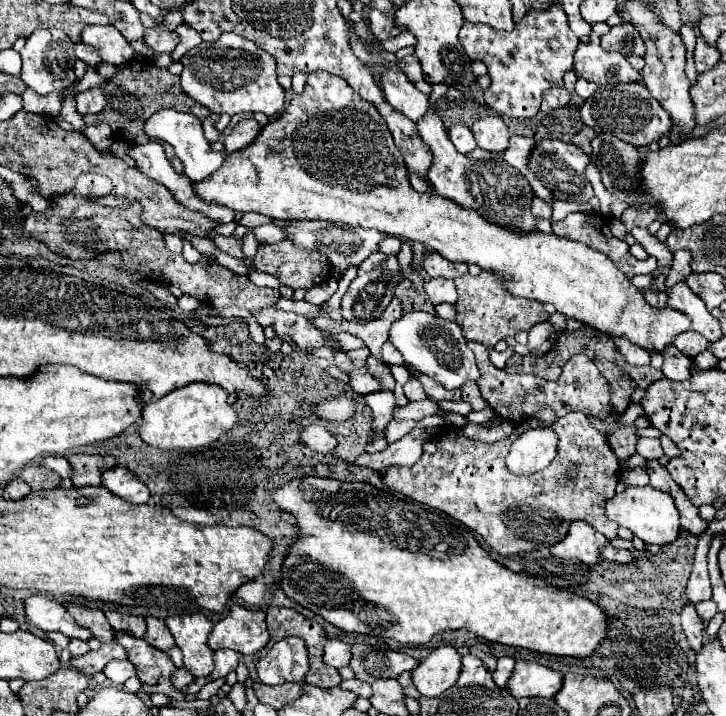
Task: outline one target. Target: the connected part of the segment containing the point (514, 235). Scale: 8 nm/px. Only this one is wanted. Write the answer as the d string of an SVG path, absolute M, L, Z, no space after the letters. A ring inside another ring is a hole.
M312 73L306 81L302 95L296 95L284 113L274 117L260 135L246 149L230 153L224 165L210 177L192 183L194 193L206 203L228 207L236 213L262 213L286 221L330 221L346 223L364 229L378 229L406 243L422 243L438 251L454 263L476 263L484 271L492 271L504 281L504 289L516 297L534 299L538 303L552 303L558 313L574 317L606 335L626 335L630 341L646 347L648 351L664 351L668 343L680 333L690 329L690 317L676 309L656 309L646 303L640 289L636 289L626 273L614 261L588 247L586 243L556 237L542 231L516 231L486 221L474 209L464 209L448 197L438 193L418 193L408 181L408 169L402 161L398 147L380 117L376 107L362 97L340 77L330 73Z

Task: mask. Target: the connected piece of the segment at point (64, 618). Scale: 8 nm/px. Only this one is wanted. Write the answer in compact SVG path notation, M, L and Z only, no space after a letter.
M32 595L24 601L24 613L26 619L40 627L42 631L60 631L70 639L90 639L90 631L82 629L74 623L74 619L66 613L66 609L48 595Z

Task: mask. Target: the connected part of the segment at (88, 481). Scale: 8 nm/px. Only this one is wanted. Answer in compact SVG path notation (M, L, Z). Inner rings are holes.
M70 455L68 461L74 467L74 487L86 487L86 485L100 485L100 477L104 469L110 469L116 465L116 459L110 455Z

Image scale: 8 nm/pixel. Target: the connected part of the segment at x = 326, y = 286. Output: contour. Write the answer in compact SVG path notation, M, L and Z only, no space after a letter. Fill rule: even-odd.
M334 278L330 281L326 279L324 283L308 289L305 293L304 300L312 305L320 306L328 301L337 291L338 284Z

